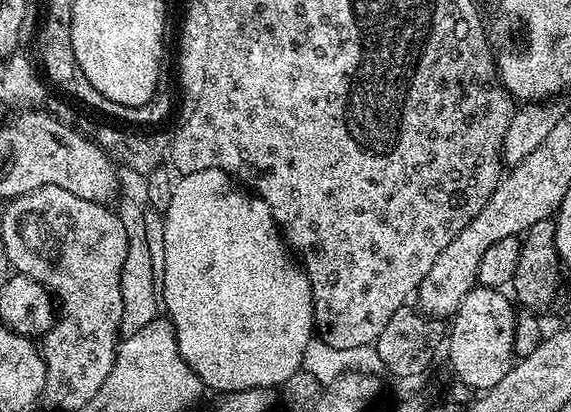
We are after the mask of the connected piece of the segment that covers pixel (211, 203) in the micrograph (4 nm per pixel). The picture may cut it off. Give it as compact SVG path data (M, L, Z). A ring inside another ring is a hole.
M220 168L181 175L172 189L170 206L162 213L166 252L162 308L176 330L184 360L205 389L213 388L216 394L251 388L279 389L290 374L301 371L303 355L314 339L312 284L307 272L286 247L268 203L236 187L240 187L237 181Z

